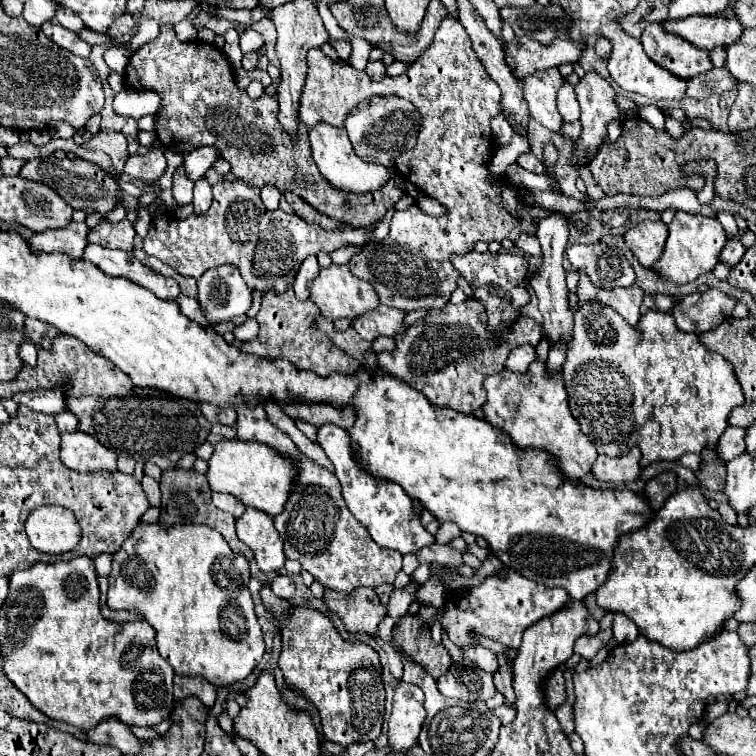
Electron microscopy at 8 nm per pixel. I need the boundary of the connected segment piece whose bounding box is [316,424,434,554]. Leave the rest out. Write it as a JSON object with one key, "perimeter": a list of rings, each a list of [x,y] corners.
{"perimeter":[[[324,424],[318,428],[316,440],[336,468],[336,476],[342,484],[342,494],[348,504],[348,510],[360,520],[360,524],[364,524],[364,528],[370,532],[376,544],[390,550],[398,550],[400,554],[410,554],[434,542],[434,536],[430,536],[424,530],[424,526],[420,524],[420,518],[414,514],[412,500],[408,498],[408,494],[404,494],[404,490],[396,482],[374,478],[372,474],[366,472],[366,468],[358,464],[346,430],[334,424]]]}

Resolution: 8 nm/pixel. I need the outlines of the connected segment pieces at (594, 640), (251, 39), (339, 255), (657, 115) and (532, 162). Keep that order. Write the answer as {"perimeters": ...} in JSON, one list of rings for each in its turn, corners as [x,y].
{"perimeters":[[[[598,632],[594,636],[582,636],[580,640],[576,640],[576,646],[574,646],[574,652],[580,654],[582,658],[590,660],[598,654],[598,650],[604,646],[604,634]]],[[[246,28],[244,34],[240,36],[240,48],[244,54],[258,50],[262,44],[264,44],[264,38],[258,32],[254,32],[252,28]]],[[[340,248],[340,250],[332,252],[332,254],[330,254],[330,258],[332,258],[332,262],[336,262],[336,264],[338,264],[338,260],[344,260],[342,264],[348,264],[348,262],[350,262],[350,258],[352,258],[358,250],[360,250],[360,248]]],[[[644,106],[640,110],[640,118],[644,118],[648,124],[652,124],[658,130],[664,130],[664,116],[662,116],[660,108],[656,108],[656,106]]],[[[526,152],[526,154],[520,154],[518,156],[518,160],[516,160],[522,168],[526,168],[526,170],[530,170],[530,172],[536,172],[536,174],[544,174],[544,166],[540,168],[540,160],[532,154],[532,152]]]]}

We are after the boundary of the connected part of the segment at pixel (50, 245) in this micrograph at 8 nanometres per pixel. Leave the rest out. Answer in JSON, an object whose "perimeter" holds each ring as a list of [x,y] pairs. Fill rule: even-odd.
{"perimeter":[[[72,222],[66,228],[34,234],[28,238],[28,244],[34,252],[62,252],[80,260],[88,246],[88,232],[90,228],[86,222]]]}

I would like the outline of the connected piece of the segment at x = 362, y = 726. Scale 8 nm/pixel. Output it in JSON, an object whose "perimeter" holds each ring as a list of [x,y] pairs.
{"perimeter":[[[268,582],[259,595],[272,616],[284,622],[280,626],[282,650],[278,666],[286,682],[302,690],[318,708],[326,740],[342,746],[376,740],[382,730],[386,702],[378,652],[366,642],[346,642],[320,610],[290,606],[290,602],[274,595]]]}

